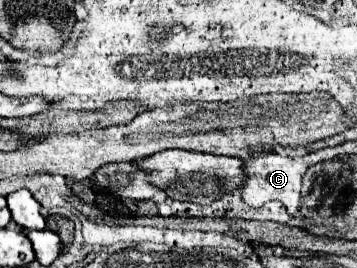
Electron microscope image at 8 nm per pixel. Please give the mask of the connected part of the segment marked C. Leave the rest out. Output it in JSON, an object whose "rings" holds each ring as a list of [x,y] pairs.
{"rings":[[[323,148],[323,150],[311,152],[303,158],[289,158],[289,156],[281,156],[277,152],[269,152],[269,154],[257,154],[257,156],[253,156],[253,160],[245,160],[247,182],[241,188],[241,196],[243,196],[245,204],[259,208],[265,202],[279,200],[287,208],[287,212],[289,212],[289,208],[297,210],[299,198],[301,198],[301,178],[309,166],[315,166],[317,162],[323,162],[323,160],[331,160],[331,158],[327,158],[327,150],[329,148]]]}

